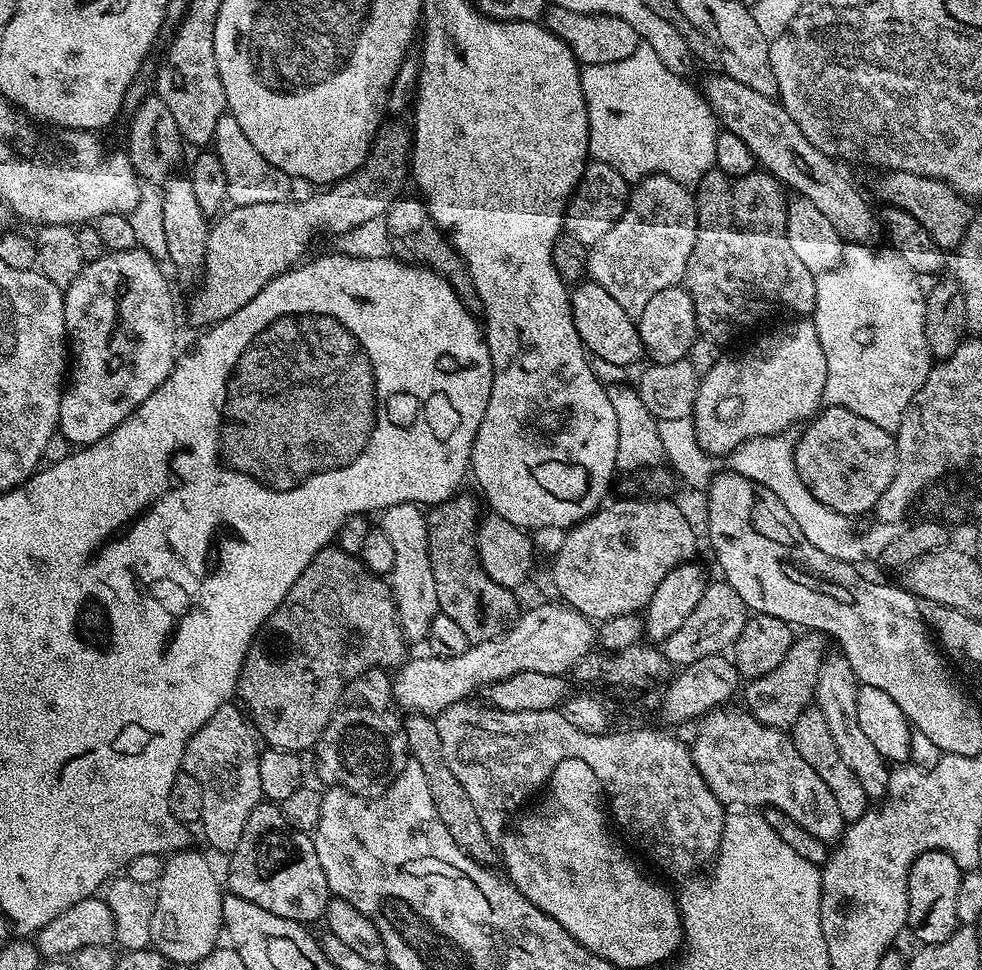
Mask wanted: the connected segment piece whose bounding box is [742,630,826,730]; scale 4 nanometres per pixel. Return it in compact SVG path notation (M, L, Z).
M811 630L797 635L793 639L790 650L786 650L786 658L778 662L770 674L762 674L762 678L749 680L743 685L743 707L758 722L762 722L771 728L781 730L791 729L798 714L802 714L813 703L818 691L816 683L820 680L820 663L824 660L825 637L819 632Z

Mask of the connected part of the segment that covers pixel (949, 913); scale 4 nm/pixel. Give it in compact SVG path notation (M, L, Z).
M927 852L910 866L908 875L908 922L914 935L924 946L944 946L958 931L954 906L958 899L958 882L962 875L961 861L945 852Z

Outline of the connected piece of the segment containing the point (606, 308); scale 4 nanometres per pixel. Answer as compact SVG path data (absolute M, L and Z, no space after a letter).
M584 278L577 288L571 289L568 301L572 311L574 330L578 330L578 338L582 338L585 349L597 361L605 360L616 368L624 368L627 364L636 364L645 355L642 338L636 329L636 321L622 306L618 306L611 294L606 294L602 286L598 286L591 278Z

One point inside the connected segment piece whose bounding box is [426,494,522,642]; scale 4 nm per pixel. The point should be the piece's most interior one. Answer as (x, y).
(481, 608)

